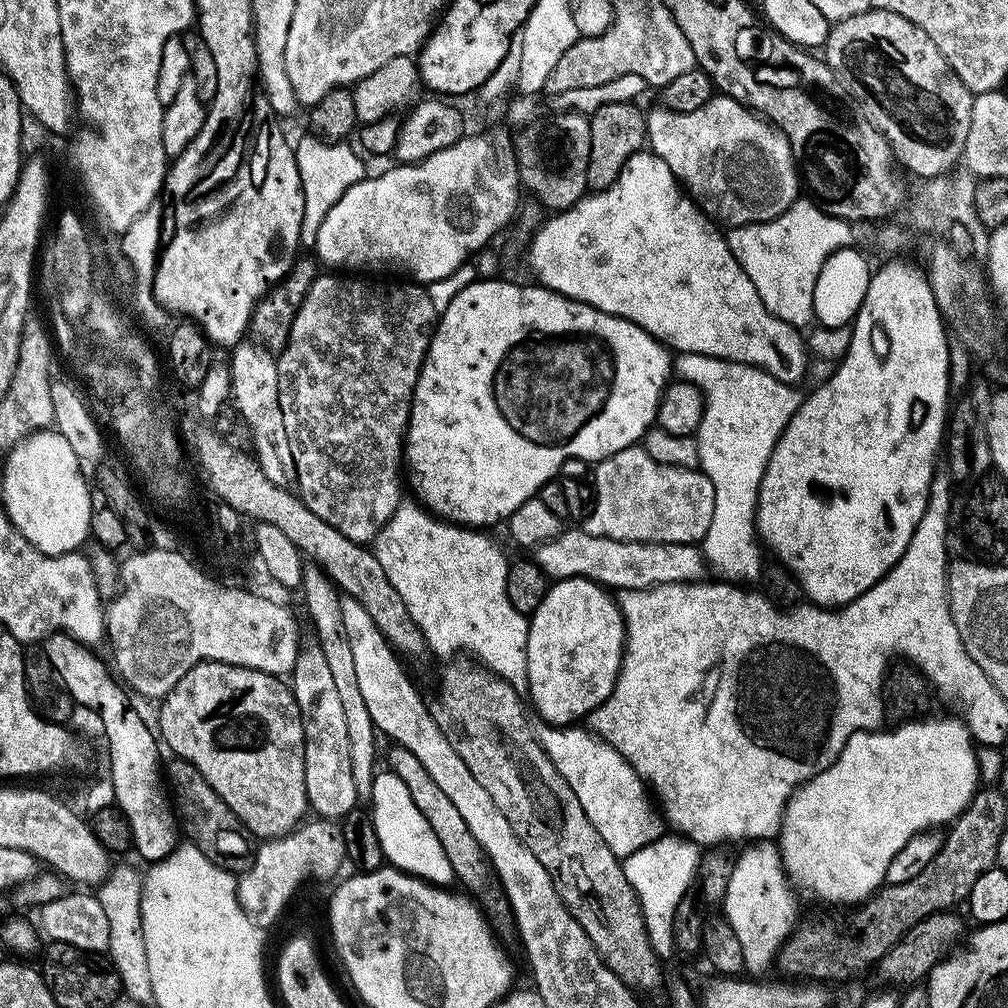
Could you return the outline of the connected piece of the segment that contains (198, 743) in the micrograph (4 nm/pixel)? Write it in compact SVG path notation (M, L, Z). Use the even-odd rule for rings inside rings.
M205 660L192 665L178 686L163 697L160 706L159 739L165 745L168 743L173 757L194 765L253 837L260 836L261 841L268 841L287 836L305 819L304 812L309 811L309 806L304 769L304 727L291 687L281 677L253 668Z

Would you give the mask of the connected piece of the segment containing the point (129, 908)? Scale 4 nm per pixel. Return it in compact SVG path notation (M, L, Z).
M126 864L113 865L108 877L97 887L96 897L109 919L110 946L107 955L119 974L121 989L127 999L137 1004L148 1004L153 1001L153 992L141 922L142 881L141 873L137 873L132 867Z

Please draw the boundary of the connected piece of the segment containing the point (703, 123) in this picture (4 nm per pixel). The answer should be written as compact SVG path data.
M723 94L713 95L710 102L706 102L706 106L702 106L702 110L690 110L689 112L671 112L669 108L656 106L653 112L647 113L648 121L648 139L651 151L655 152L658 158L662 158L662 162L666 162L666 166L670 166L670 170L680 181L681 185L686 189L689 196L696 201L699 208L710 217L715 218L721 225L728 224L732 228L743 228L746 224L761 224L767 220L776 220L778 217L802 196L802 177L796 167L796 159L792 153L790 142L782 133L777 130L774 124L768 123L763 115L757 114L751 108L745 108L744 105L738 103L734 98Z

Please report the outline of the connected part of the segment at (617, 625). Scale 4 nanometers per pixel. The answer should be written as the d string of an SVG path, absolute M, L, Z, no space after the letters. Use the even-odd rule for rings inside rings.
M575 576L574 578L570 578L569 580L558 580L555 581L549 587L548 593L546 594L546 598L542 598L542 602L538 606L538 610L534 610L530 614L530 619L528 621L528 637L526 638L526 670L528 671L528 687L526 689L526 696L527 699L530 701L532 699L532 704L534 707L536 707L536 712L538 715L541 716L542 719L544 719L543 723L548 726L572 726L575 725L577 722L583 721L580 720L585 717L587 717L589 714L593 713L596 711L596 708L602 701L607 698L610 693L614 690L614 686L616 685L616 679L618 678L618 674L620 673L620 660L621 658L624 657L624 615L620 613L620 605L618 603L617 597L613 595L609 589L605 588L604 585L602 584L596 584L593 580L587 580L586 578L582 578L581 576Z

